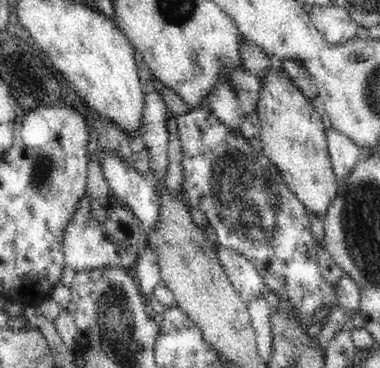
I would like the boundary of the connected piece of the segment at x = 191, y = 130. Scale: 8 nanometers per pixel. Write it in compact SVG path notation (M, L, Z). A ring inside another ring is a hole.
M192 109L184 114L178 114L175 118L178 127L180 148L182 148L181 164L183 168L183 190L181 192L184 203L186 203L186 206L189 208L198 208L198 210L206 214L209 227L214 229L217 233L217 242L220 246L233 250L252 261L252 264L254 264L256 270L260 273L260 277L262 277L265 286L273 293L276 295L285 295L288 298L292 298L293 302L297 302L297 306L301 306L301 314L303 314L301 318L305 319L305 324L311 324L312 318L320 309L332 310L338 305L341 306L339 296L337 296L337 285L326 282L320 273L320 267L318 267L316 258L317 252L314 249L315 239L310 231L311 224L308 213L302 208L300 201L290 193L290 189L285 187L282 177L278 174L278 169L274 168L274 164L272 164L262 152L255 151L243 135L234 136L234 133L230 132L226 126L218 120L218 117L216 117L212 111L208 111L208 109Z

